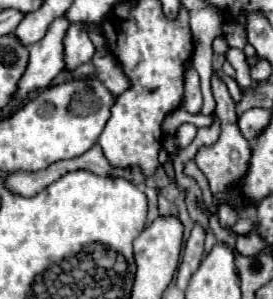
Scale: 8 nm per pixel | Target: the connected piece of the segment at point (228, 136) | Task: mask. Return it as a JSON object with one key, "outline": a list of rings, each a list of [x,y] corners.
{"outline":[[[215,74],[211,80],[211,88],[213,88],[213,96],[217,102],[215,114],[221,122],[221,136],[213,146],[201,148],[195,162],[201,168],[201,172],[207,176],[213,196],[217,196],[217,200],[221,200],[221,196],[225,196],[225,188],[229,188],[229,184],[233,184],[233,180],[237,180],[237,176],[241,176],[241,172],[245,172],[245,168],[249,168],[249,140],[241,134],[239,124],[237,124],[239,118],[235,114],[235,104],[231,100],[225,84]]]}

